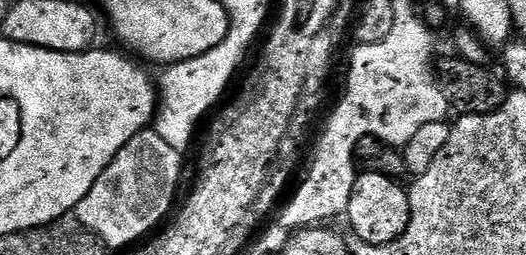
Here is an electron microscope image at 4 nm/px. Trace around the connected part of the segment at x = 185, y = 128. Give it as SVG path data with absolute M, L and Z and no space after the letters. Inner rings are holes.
M222 42L204 55L169 65L158 82L158 105L154 119L154 131L164 138L179 154L185 153L200 118L221 98L247 48L230 48Z

